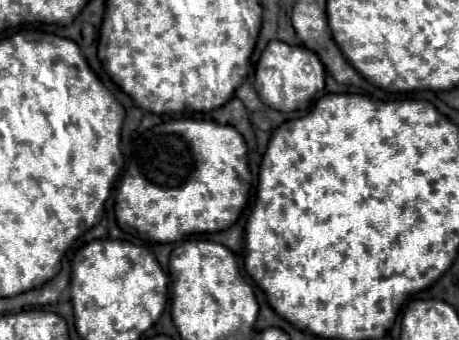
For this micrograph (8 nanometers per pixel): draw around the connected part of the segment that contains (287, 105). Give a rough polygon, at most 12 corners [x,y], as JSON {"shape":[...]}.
{"shape":[[270,42],[254,88],[280,112],[306,110],[324,90],[320,58]]}

